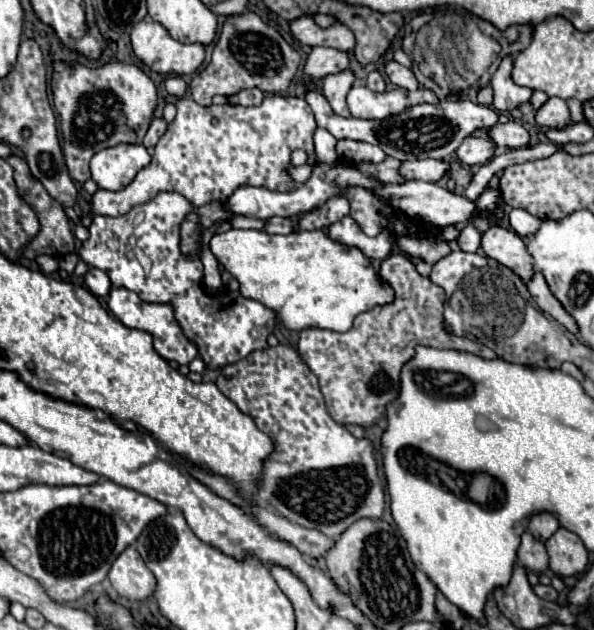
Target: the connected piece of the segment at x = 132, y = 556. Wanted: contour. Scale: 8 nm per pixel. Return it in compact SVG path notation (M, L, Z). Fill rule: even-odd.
M128 546L108 572L112 588L128 600L146 600L154 592L154 574L146 568L134 546Z

